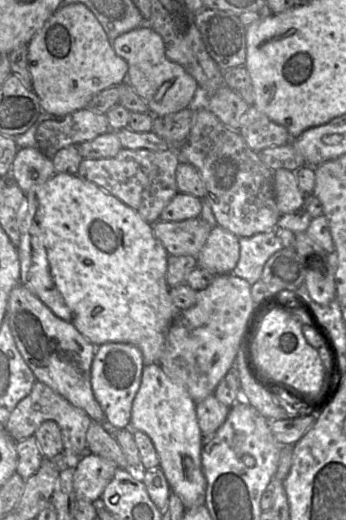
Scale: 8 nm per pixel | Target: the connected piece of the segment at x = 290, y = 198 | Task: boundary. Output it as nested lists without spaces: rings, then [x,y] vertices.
[[[280,168],[274,171],[274,190],[281,214],[303,208],[306,194],[299,188],[296,171]]]

